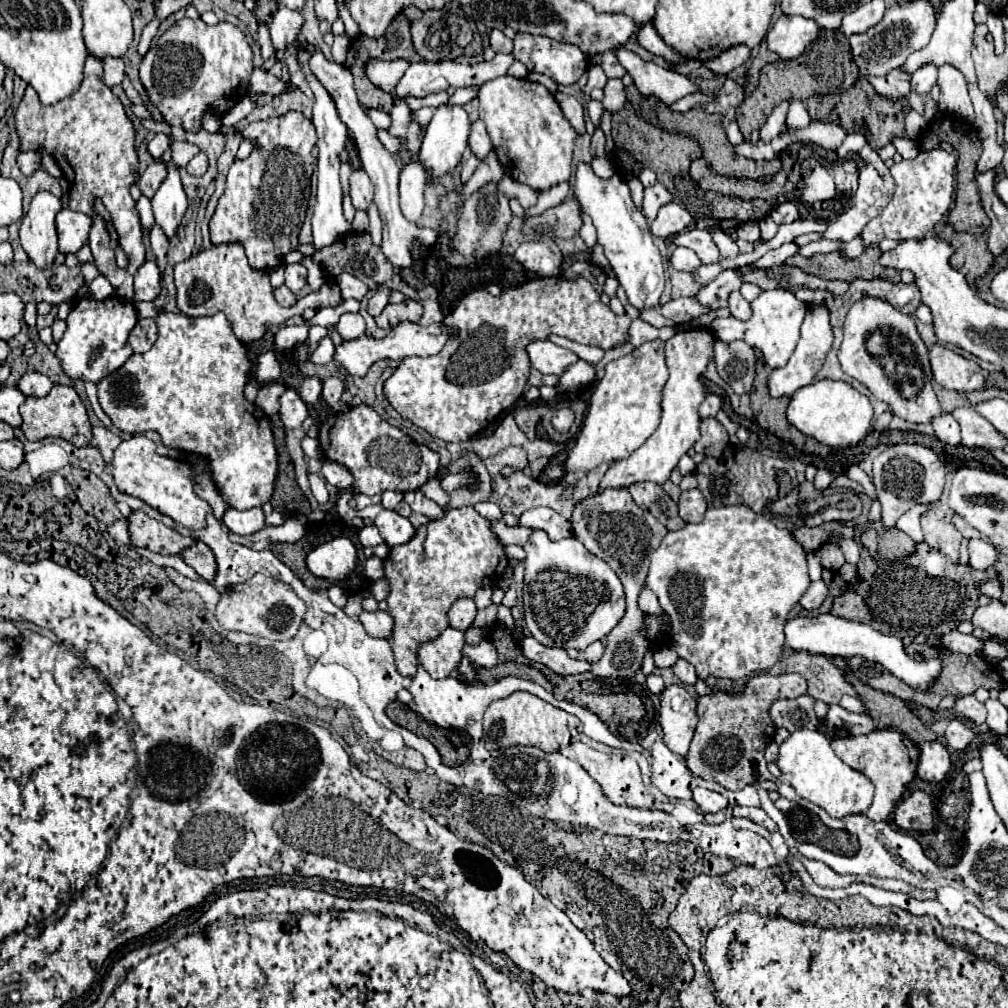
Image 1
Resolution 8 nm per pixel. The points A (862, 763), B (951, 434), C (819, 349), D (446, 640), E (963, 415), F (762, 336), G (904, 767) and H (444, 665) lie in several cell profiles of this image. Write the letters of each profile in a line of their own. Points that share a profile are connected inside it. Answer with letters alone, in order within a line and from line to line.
A G
B
C
D H
E
F

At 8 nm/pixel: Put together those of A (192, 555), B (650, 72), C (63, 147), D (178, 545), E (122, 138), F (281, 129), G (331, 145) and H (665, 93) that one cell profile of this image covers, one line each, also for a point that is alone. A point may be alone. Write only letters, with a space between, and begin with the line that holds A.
A
B H
C E
D
F
G

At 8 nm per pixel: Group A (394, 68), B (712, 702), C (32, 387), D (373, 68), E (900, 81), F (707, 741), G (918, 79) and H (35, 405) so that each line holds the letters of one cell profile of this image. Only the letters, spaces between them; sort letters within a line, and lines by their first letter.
A D
B F
C
E
G
H

